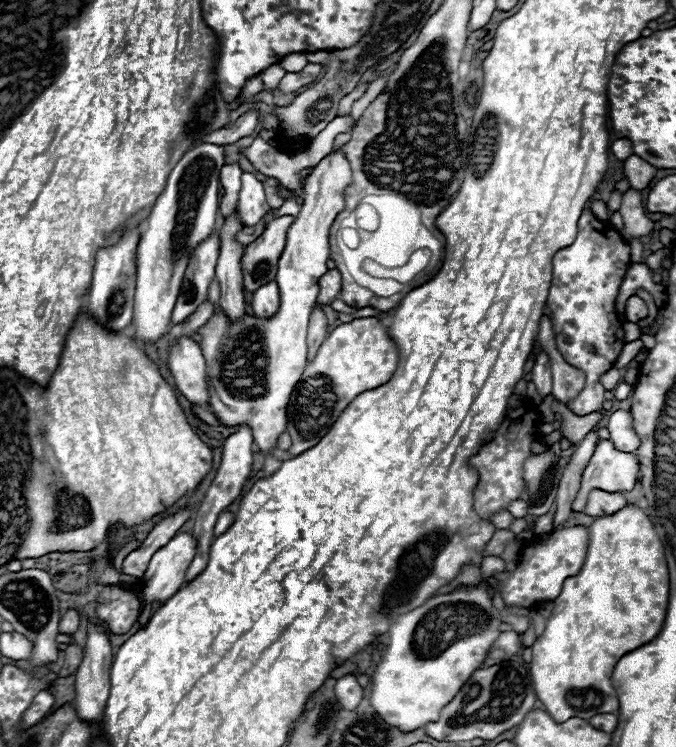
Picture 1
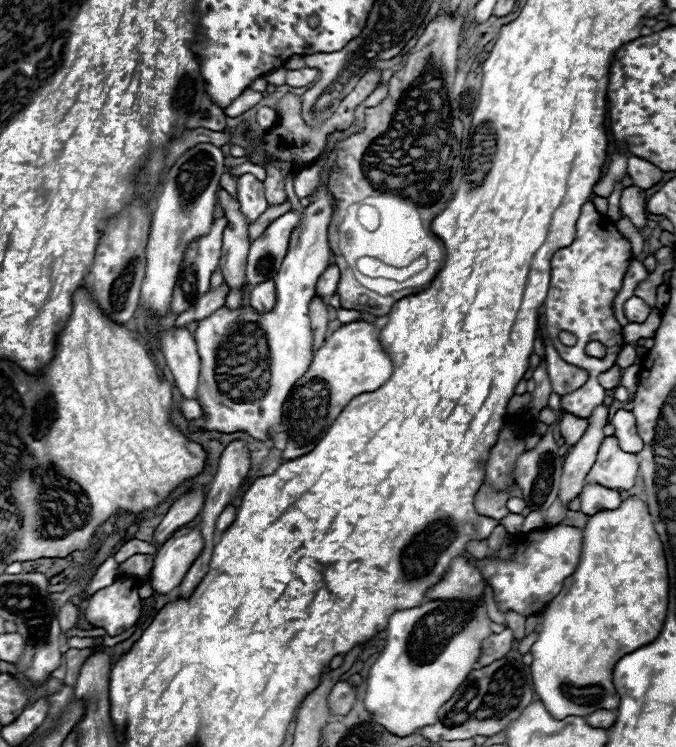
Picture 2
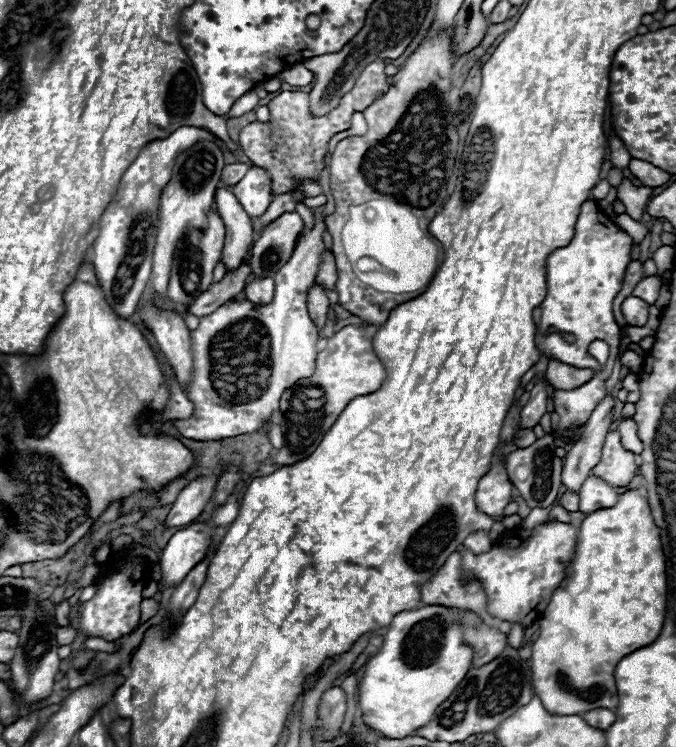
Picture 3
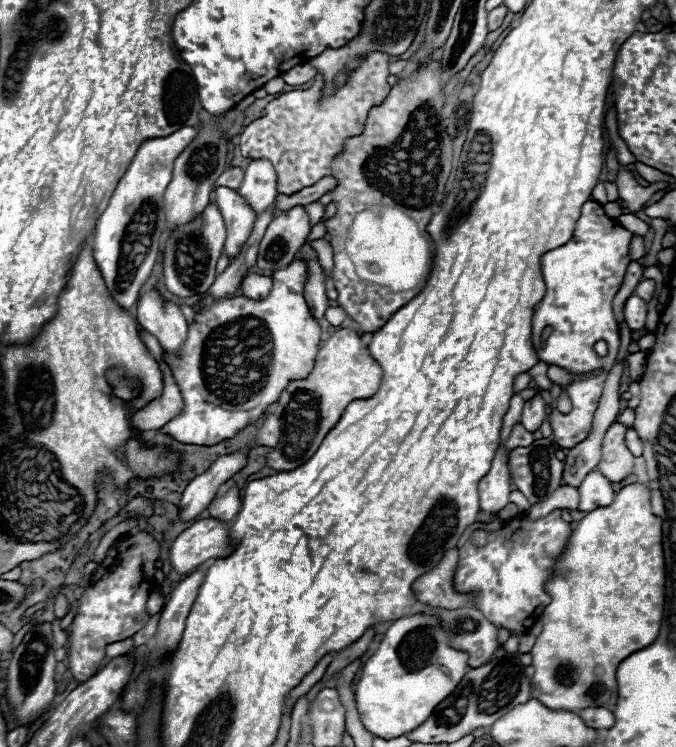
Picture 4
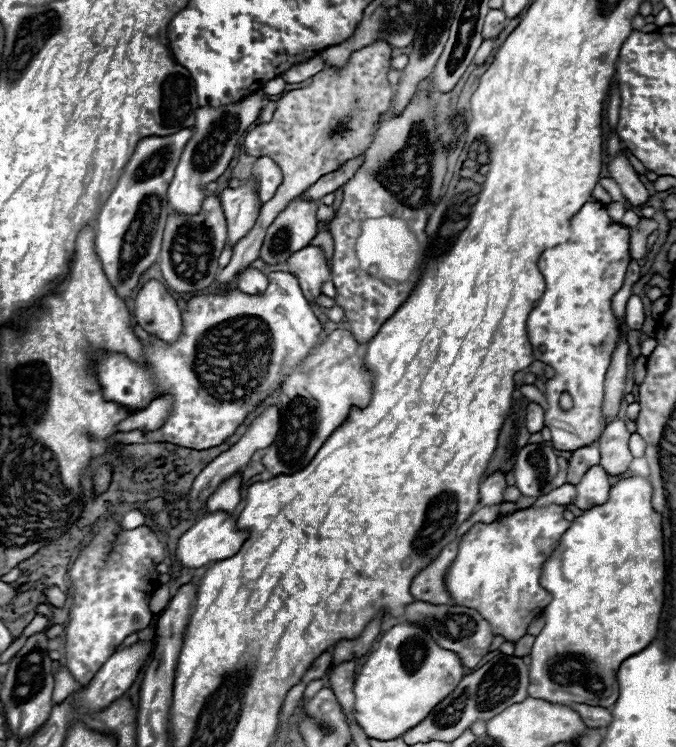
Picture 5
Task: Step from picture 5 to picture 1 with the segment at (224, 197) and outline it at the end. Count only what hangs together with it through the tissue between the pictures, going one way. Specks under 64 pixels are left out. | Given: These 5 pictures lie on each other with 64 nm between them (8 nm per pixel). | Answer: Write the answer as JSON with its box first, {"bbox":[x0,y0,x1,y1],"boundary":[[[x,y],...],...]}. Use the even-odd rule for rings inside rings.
{"bbox":[216,214,246,320],"boundary":[[[230,214],[220,228],[220,258],[216,264],[216,278],[220,282],[220,308],[230,320],[240,320],[246,312],[242,286],[242,256],[244,248],[236,242],[236,234],[244,228],[238,214]]]}

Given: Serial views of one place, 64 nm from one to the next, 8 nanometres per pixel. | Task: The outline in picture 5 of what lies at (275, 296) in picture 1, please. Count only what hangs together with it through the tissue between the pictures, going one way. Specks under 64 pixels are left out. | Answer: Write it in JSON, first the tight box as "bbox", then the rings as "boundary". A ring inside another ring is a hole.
{"bbox":[238,266,268,294],"boundary":[[[248,266],[248,268],[238,272],[238,288],[242,292],[246,292],[246,294],[260,294],[260,292],[264,292],[266,286],[268,286],[268,278],[260,270]]]}

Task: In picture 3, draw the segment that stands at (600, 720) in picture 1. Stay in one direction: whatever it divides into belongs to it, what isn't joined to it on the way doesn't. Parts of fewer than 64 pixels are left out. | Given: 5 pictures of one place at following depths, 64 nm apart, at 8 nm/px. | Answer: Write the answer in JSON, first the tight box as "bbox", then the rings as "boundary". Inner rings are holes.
{"bbox":[582,708,616,730],"boundary":[[[594,708],[592,712],[584,712],[582,718],[592,726],[592,728],[600,728],[600,730],[606,730],[614,724],[616,716],[612,710],[606,710],[606,708]]]}

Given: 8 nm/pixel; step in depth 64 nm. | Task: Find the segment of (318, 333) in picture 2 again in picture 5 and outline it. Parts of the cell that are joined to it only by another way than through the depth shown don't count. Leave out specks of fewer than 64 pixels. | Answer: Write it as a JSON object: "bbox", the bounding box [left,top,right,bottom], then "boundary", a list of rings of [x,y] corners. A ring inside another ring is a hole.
{"bbox":[286,246,330,304],"boundary":[[[306,246],[294,252],[286,260],[286,266],[288,266],[288,272],[292,272],[298,278],[300,288],[304,296],[310,300],[310,304],[316,296],[322,294],[320,286],[326,280],[330,280],[330,268],[328,268],[324,250],[318,246]]]}

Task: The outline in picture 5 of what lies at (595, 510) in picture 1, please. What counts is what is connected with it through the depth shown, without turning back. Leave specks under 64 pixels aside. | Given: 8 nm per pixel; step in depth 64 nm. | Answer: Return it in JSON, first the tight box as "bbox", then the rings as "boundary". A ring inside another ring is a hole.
{"bbox":[576,464,608,510],"boundary":[[[600,464],[588,468],[588,472],[582,476],[582,480],[576,484],[576,506],[580,510],[592,508],[592,504],[604,504],[608,500],[608,474]]]}

